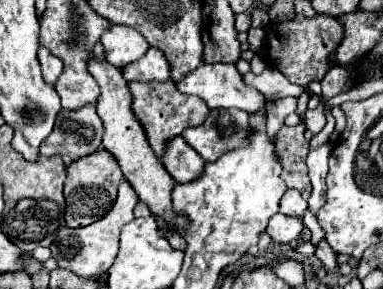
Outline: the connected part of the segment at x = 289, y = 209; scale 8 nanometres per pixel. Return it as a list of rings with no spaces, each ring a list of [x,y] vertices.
[[[287,189],[285,195],[281,197],[279,213],[291,217],[303,217],[305,209],[307,209],[307,201],[301,197],[301,193],[297,193],[297,189]]]

